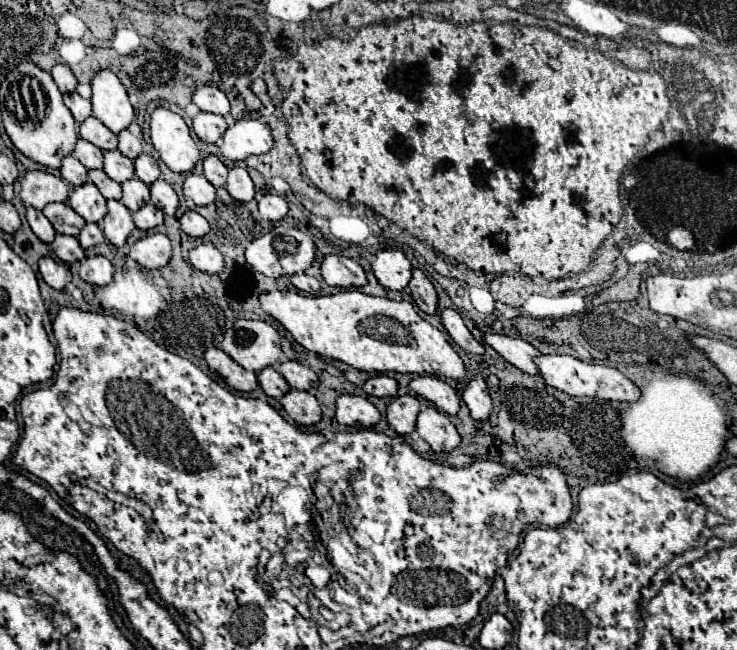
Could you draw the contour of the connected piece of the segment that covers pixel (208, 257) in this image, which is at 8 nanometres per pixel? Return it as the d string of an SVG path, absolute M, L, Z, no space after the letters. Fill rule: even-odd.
M197 244L189 252L189 260L197 270L211 272L211 274L221 272L221 268L223 268L223 256L219 254L219 250L213 244Z

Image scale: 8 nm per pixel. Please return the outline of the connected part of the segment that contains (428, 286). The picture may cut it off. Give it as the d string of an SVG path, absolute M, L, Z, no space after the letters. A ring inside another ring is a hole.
M413 268L413 276L411 276L411 282L409 282L409 292L411 292L411 298L415 300L415 304L425 314L433 314L437 310L437 292L435 292L433 284L429 282L429 278L417 268Z

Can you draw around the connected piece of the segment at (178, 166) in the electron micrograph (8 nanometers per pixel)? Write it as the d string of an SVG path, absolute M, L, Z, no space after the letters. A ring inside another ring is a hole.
M159 106L153 110L149 126L151 142L161 160L173 172L191 172L199 160L199 148L193 142L185 120L177 112Z

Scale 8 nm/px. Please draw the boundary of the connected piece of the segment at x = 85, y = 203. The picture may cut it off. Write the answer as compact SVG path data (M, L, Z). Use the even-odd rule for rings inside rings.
M85 182L83 186L77 186L71 194L67 204L81 214L87 222L101 222L103 216L107 214L105 208L105 198L99 194L97 186L91 186L91 182Z

